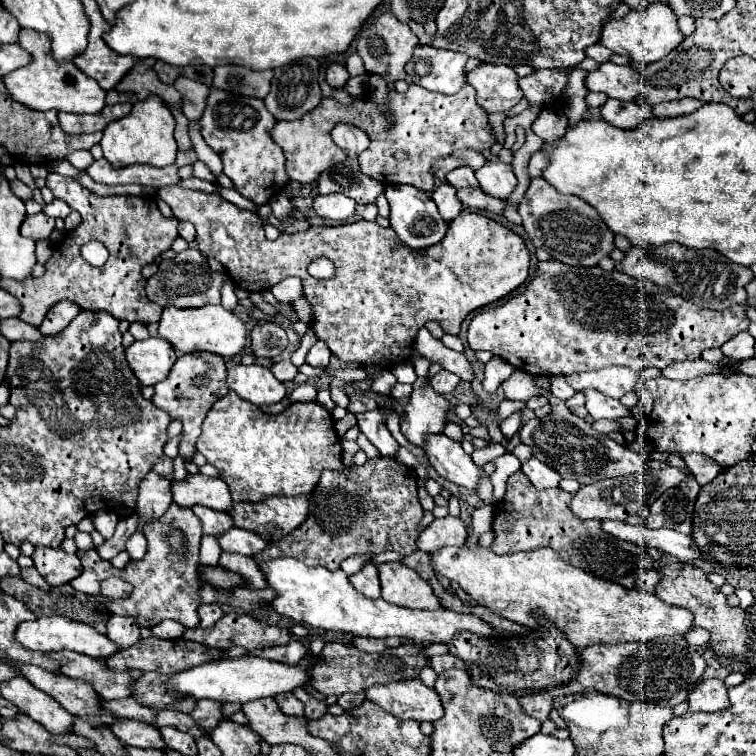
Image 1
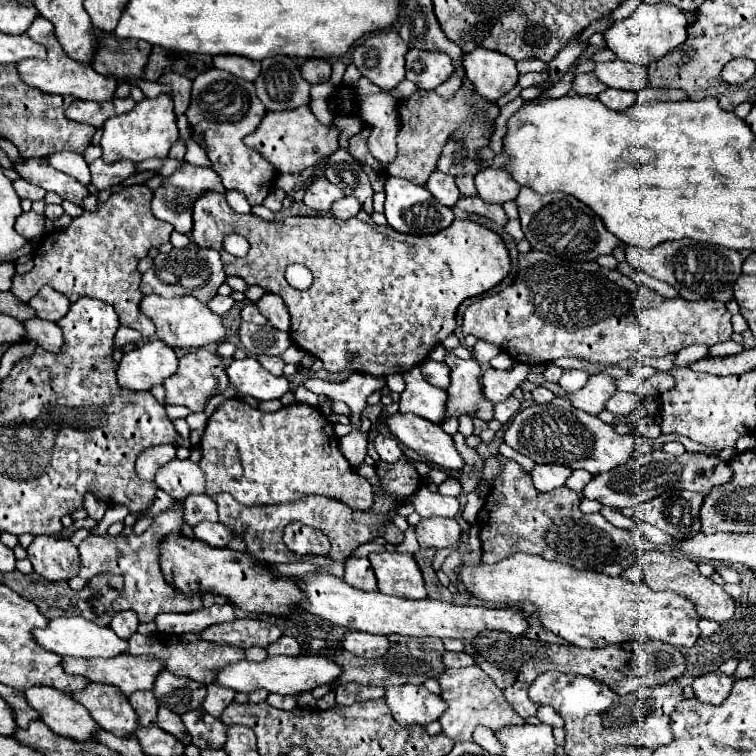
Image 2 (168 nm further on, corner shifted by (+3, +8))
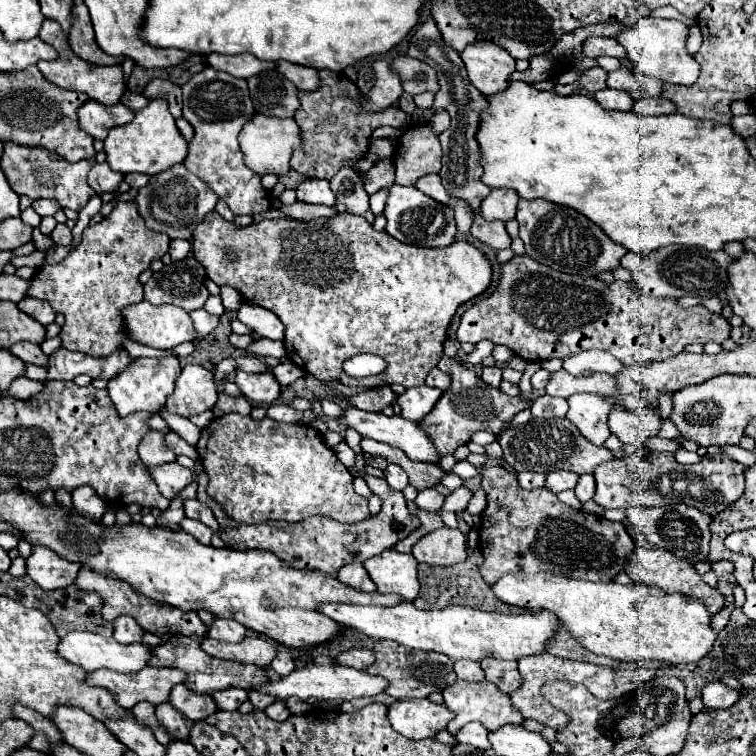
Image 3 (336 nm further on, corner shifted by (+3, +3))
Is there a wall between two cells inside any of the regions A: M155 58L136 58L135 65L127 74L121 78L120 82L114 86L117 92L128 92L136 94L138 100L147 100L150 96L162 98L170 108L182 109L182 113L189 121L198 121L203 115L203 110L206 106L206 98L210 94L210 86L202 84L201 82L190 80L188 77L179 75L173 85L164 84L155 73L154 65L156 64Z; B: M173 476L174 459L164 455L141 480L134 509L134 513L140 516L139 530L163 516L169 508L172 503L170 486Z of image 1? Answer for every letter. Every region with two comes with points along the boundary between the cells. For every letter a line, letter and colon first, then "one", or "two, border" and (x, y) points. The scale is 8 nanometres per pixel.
A: two, border (172, 85), (181, 95), (182, 108)
B: one

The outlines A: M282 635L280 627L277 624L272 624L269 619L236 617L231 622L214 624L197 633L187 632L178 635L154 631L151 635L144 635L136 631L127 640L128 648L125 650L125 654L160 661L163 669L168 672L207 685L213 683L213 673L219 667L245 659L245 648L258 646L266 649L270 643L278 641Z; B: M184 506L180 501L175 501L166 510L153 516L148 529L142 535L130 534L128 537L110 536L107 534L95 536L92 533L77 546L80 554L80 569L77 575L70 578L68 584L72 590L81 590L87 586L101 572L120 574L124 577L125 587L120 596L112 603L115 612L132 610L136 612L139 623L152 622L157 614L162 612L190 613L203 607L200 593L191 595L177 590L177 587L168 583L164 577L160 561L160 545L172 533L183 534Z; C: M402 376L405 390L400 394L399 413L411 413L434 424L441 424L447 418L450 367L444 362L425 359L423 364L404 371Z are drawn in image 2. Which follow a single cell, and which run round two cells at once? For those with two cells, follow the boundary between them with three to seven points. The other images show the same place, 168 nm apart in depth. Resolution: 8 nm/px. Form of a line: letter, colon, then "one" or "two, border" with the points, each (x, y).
A: two, border (197, 633), (198, 636), (205, 640), (236, 645), (243, 649)
B: one
C: two, border (420, 365), (420, 371), (428, 381), (446, 390)

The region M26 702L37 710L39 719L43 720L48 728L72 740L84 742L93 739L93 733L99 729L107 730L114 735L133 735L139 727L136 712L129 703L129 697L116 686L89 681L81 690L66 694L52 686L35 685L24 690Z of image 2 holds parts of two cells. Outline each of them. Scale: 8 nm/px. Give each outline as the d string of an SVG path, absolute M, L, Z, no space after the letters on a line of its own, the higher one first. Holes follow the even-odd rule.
M89 681L85 688L69 692L69 695L88 710L99 729L114 735L133 735L139 727L129 697L116 686Z
M30 686L24 690L24 697L54 734L84 742L93 739L93 733L99 730L82 704L52 686Z

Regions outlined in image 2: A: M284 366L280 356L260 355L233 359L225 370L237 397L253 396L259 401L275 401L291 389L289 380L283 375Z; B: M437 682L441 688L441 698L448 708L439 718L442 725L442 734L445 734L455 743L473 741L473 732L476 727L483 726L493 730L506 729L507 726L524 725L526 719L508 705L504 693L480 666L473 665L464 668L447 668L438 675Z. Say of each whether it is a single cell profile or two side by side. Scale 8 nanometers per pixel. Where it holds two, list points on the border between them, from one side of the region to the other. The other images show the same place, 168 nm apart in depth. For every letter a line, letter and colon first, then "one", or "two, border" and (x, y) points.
A: two, border (257, 357), (271, 373), (282, 375)
B: one

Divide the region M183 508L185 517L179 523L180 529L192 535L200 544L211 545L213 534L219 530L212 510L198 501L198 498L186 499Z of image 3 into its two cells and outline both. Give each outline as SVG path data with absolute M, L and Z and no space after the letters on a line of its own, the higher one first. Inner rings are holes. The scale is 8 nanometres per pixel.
M198 498L186 499L183 503L183 508L186 517L200 521L201 523L204 523L206 527L210 527L212 531L218 532L219 526L212 510L198 501Z
M185 516L184 519L180 521L179 526L184 533L192 535L200 544L211 545L210 540L212 540L215 531L212 531L210 527L206 527L204 523Z

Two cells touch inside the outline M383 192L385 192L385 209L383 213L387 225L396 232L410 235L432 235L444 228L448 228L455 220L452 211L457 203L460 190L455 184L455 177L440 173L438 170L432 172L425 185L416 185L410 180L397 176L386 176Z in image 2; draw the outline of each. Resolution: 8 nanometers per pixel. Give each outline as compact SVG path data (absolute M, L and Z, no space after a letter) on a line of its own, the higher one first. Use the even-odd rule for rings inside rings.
M438 170L432 172L425 188L436 198L437 202L440 202L443 206L448 206L448 208L453 208L461 197L460 190L455 184L455 177L440 173Z
M386 176L383 192L385 192L385 209L383 213L387 225L396 232L410 235L432 235L444 228L448 228L455 220L452 208L443 206L425 188L425 185L416 185L410 180L397 176Z

